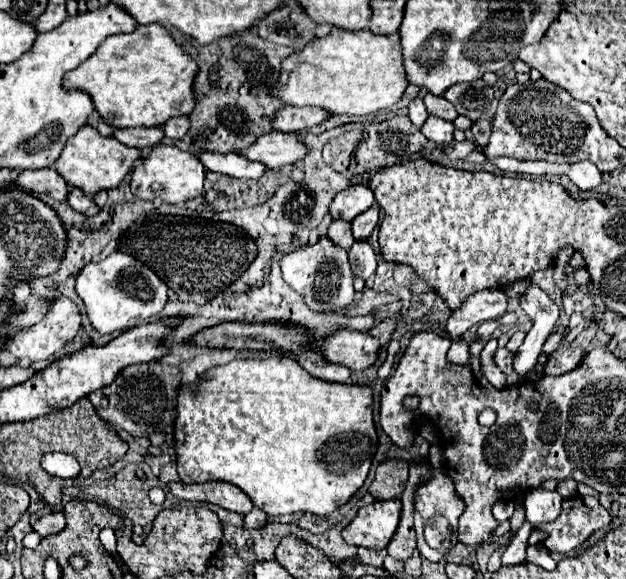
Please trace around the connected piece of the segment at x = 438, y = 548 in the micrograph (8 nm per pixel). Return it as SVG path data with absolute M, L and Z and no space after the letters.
M435 468L433 476L417 488L417 500L415 500L415 532L417 532L417 550L421 556L425 556L431 562L439 562L445 558L445 554L455 546L457 538L457 520L463 514L463 500L455 494L453 480L441 470Z

